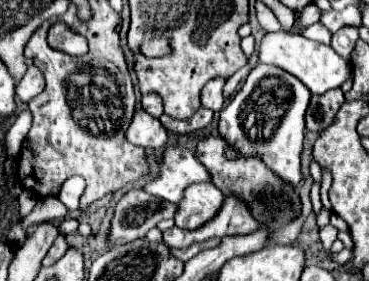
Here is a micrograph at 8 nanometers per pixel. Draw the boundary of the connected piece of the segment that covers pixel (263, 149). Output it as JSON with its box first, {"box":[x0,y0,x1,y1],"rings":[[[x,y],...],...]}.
{"box":[218,65,310,185],"rings":[[[256,65],[246,77],[242,89],[238,89],[232,101],[228,101],[226,107],[220,111],[218,131],[220,131],[220,137],[228,143],[226,155],[228,157],[238,157],[238,155],[258,157],[260,161],[264,161],[268,169],[272,169],[272,173],[278,173],[282,181],[290,185],[298,185],[302,181],[300,153],[302,153],[302,141],[304,141],[304,113],[306,113],[308,101],[310,101],[310,91],[294,75],[274,65]]]}

